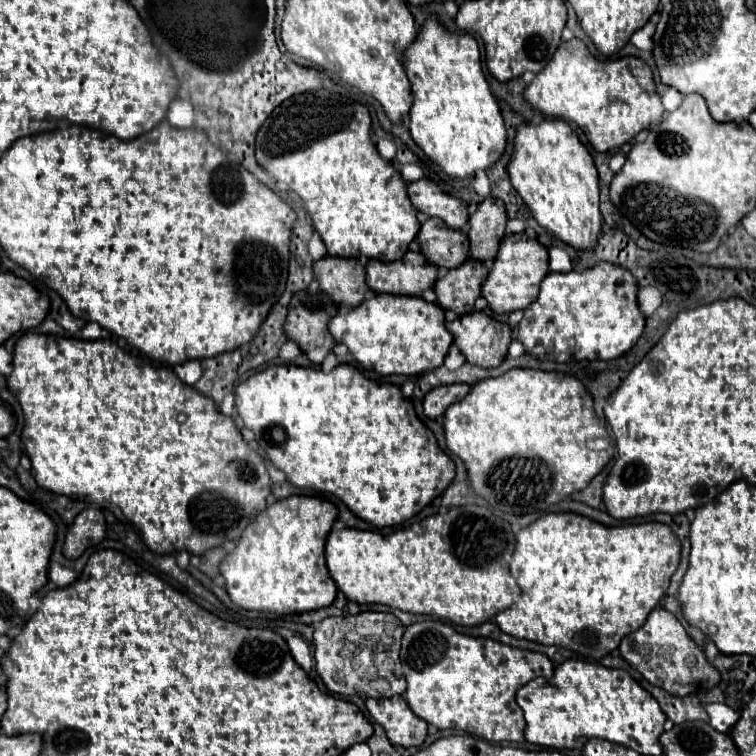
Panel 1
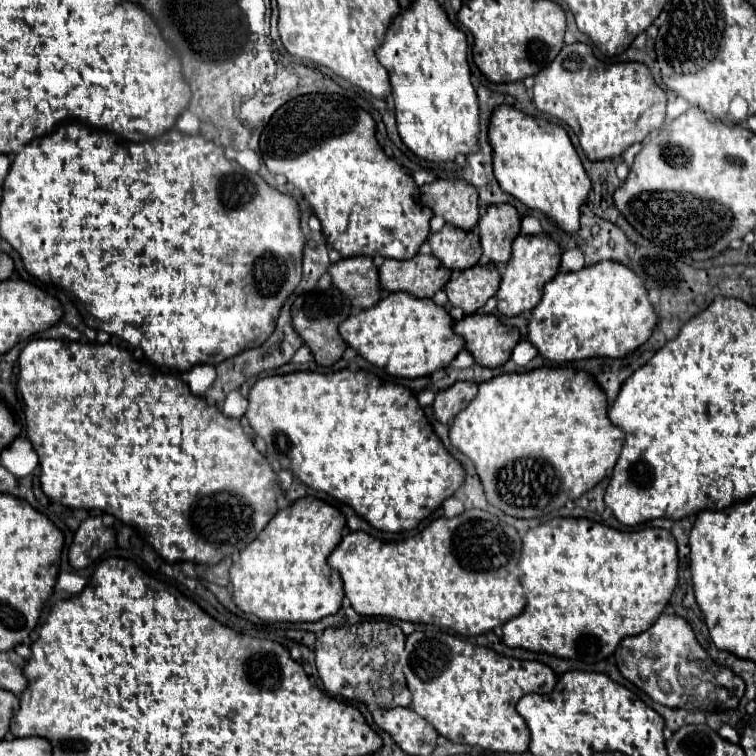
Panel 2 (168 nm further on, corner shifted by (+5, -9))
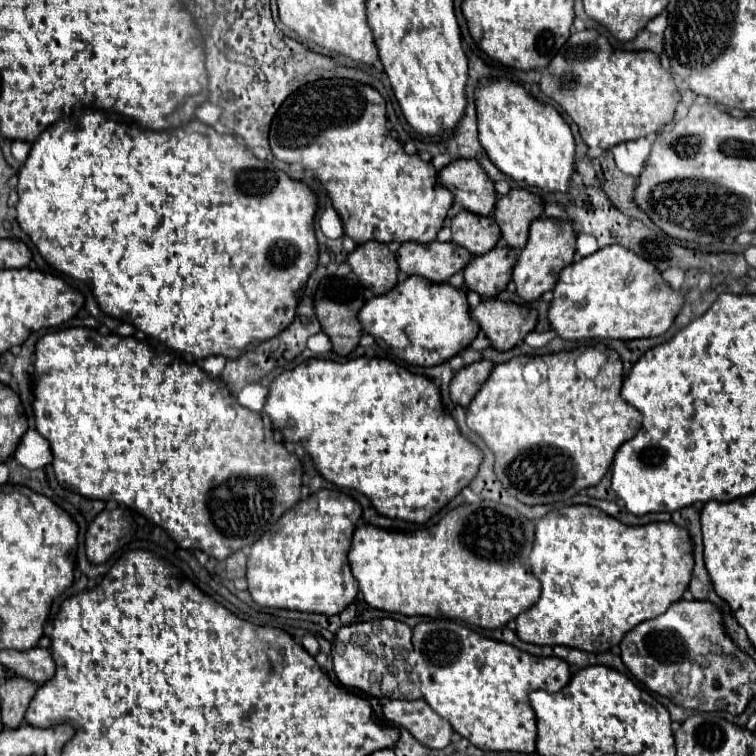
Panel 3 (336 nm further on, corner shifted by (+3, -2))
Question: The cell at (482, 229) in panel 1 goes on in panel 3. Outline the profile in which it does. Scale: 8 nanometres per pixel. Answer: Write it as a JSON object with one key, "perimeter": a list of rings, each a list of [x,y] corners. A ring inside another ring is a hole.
{"perimeter":[[[511,190],[495,204],[495,222],[501,228],[501,240],[509,248],[523,248],[529,224],[539,218],[543,202],[527,190]]]}

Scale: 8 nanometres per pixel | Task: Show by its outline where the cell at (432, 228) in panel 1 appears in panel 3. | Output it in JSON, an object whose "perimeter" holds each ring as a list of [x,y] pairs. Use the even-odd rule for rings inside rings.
{"perimeter":[[[461,210],[455,218],[451,218],[451,242],[467,248],[473,256],[489,252],[497,246],[501,234],[499,226],[493,218],[471,214]]]}

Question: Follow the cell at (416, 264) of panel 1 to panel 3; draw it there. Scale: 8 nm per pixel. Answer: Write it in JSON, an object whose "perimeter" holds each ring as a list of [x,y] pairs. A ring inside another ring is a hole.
{"perimeter":[[[437,240],[431,244],[401,244],[395,256],[399,272],[421,276],[433,284],[447,282],[455,272],[461,272],[471,258],[461,246]]]}

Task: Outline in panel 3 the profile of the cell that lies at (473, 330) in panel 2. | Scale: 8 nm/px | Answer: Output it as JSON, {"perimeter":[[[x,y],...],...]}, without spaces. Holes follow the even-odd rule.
{"perimeter":[[[489,298],[489,300],[481,300],[481,304],[477,308],[471,310],[471,318],[481,326],[481,330],[485,332],[485,336],[491,342],[491,348],[499,350],[499,352],[507,352],[511,350],[515,344],[519,344],[537,324],[537,312],[529,310],[525,306],[513,304],[513,302],[501,302],[497,298]]]}

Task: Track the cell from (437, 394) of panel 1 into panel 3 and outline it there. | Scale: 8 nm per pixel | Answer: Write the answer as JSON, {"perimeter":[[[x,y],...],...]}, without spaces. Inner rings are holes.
{"perimeter":[[[487,360],[475,362],[465,366],[463,370],[455,372],[451,386],[449,386],[449,396],[455,404],[467,408],[469,402],[473,400],[473,396],[477,394],[477,390],[483,386],[483,382],[487,380],[487,376],[491,374],[493,364]]]}

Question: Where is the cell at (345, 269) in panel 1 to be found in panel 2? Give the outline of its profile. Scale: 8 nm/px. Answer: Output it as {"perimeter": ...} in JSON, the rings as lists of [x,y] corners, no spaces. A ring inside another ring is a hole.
{"perimeter":[[[349,257],[329,267],[333,285],[341,289],[357,309],[373,307],[381,299],[379,269],[369,257]]]}

